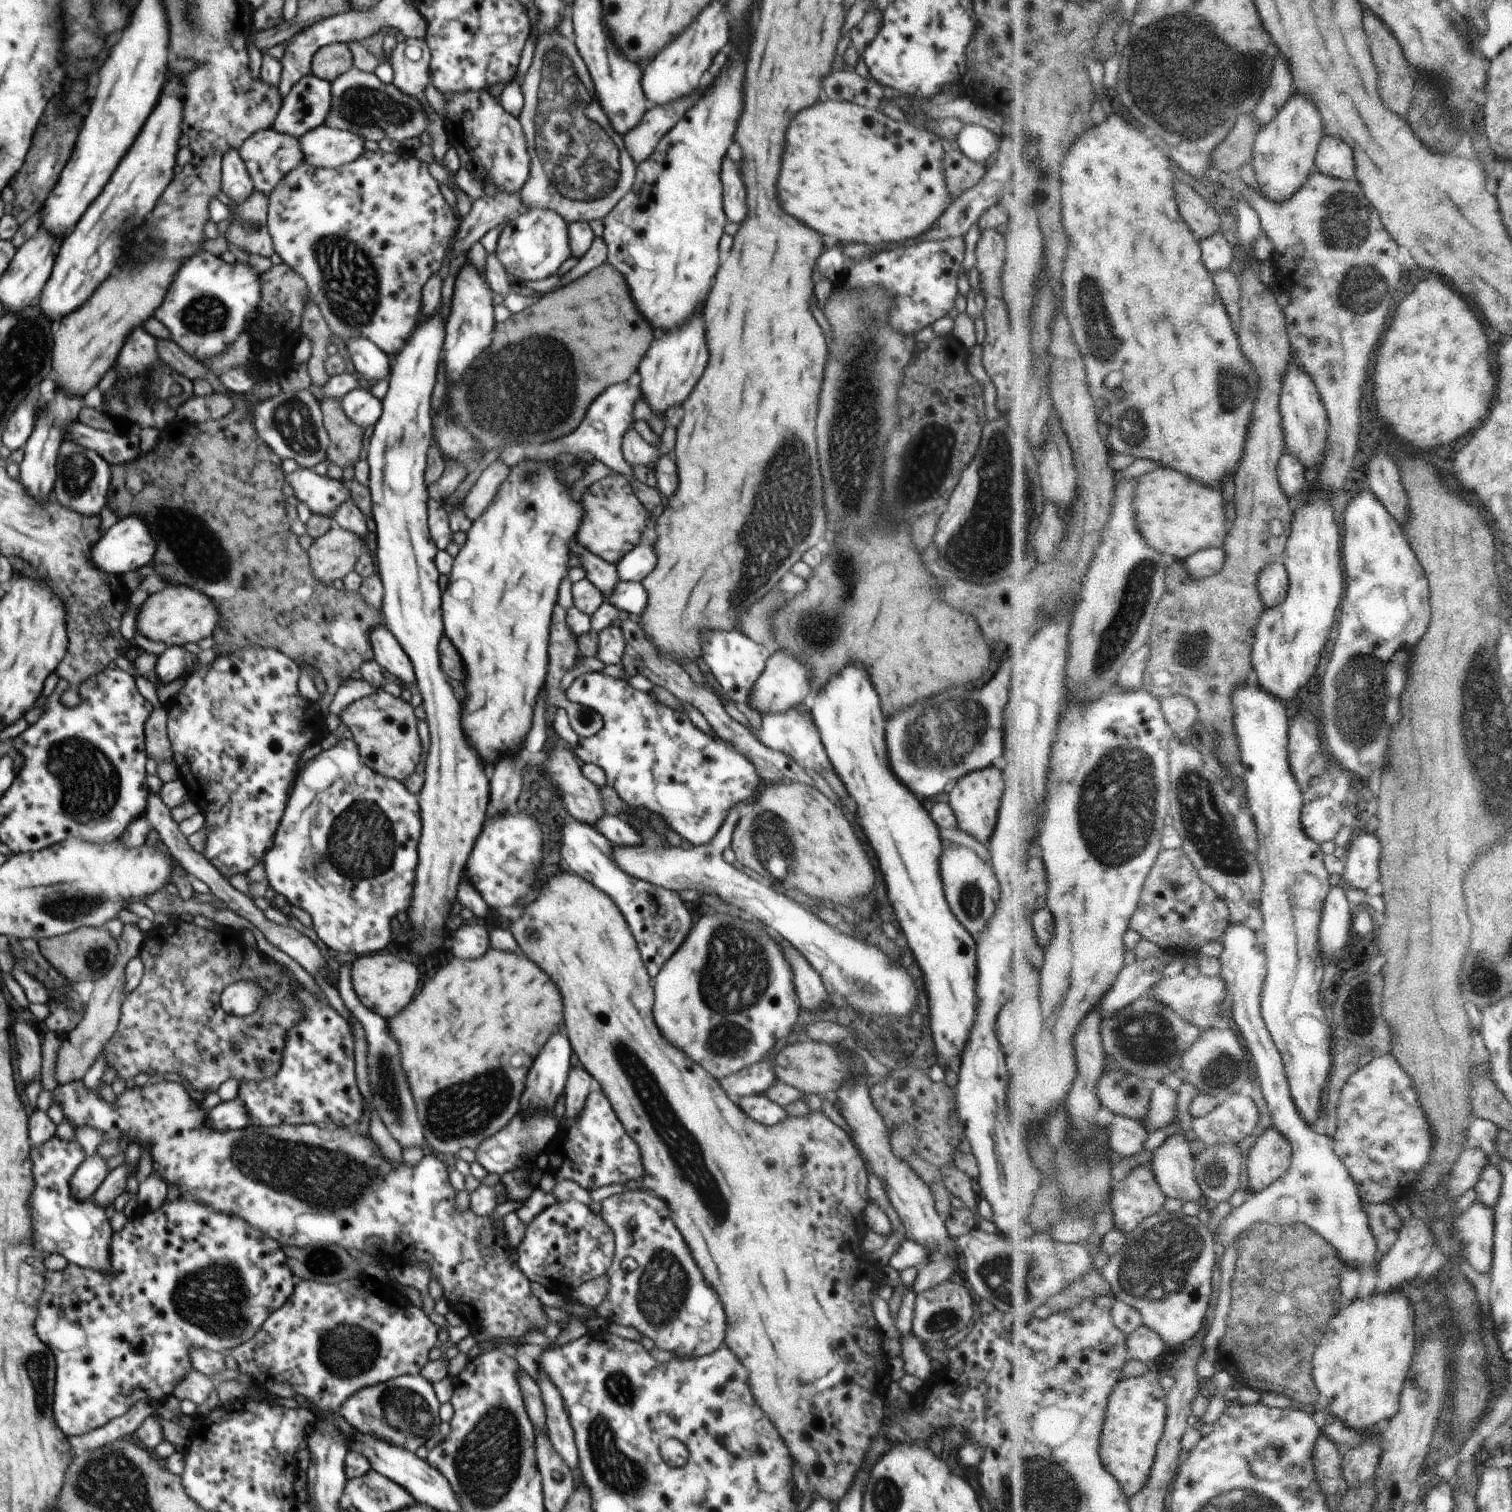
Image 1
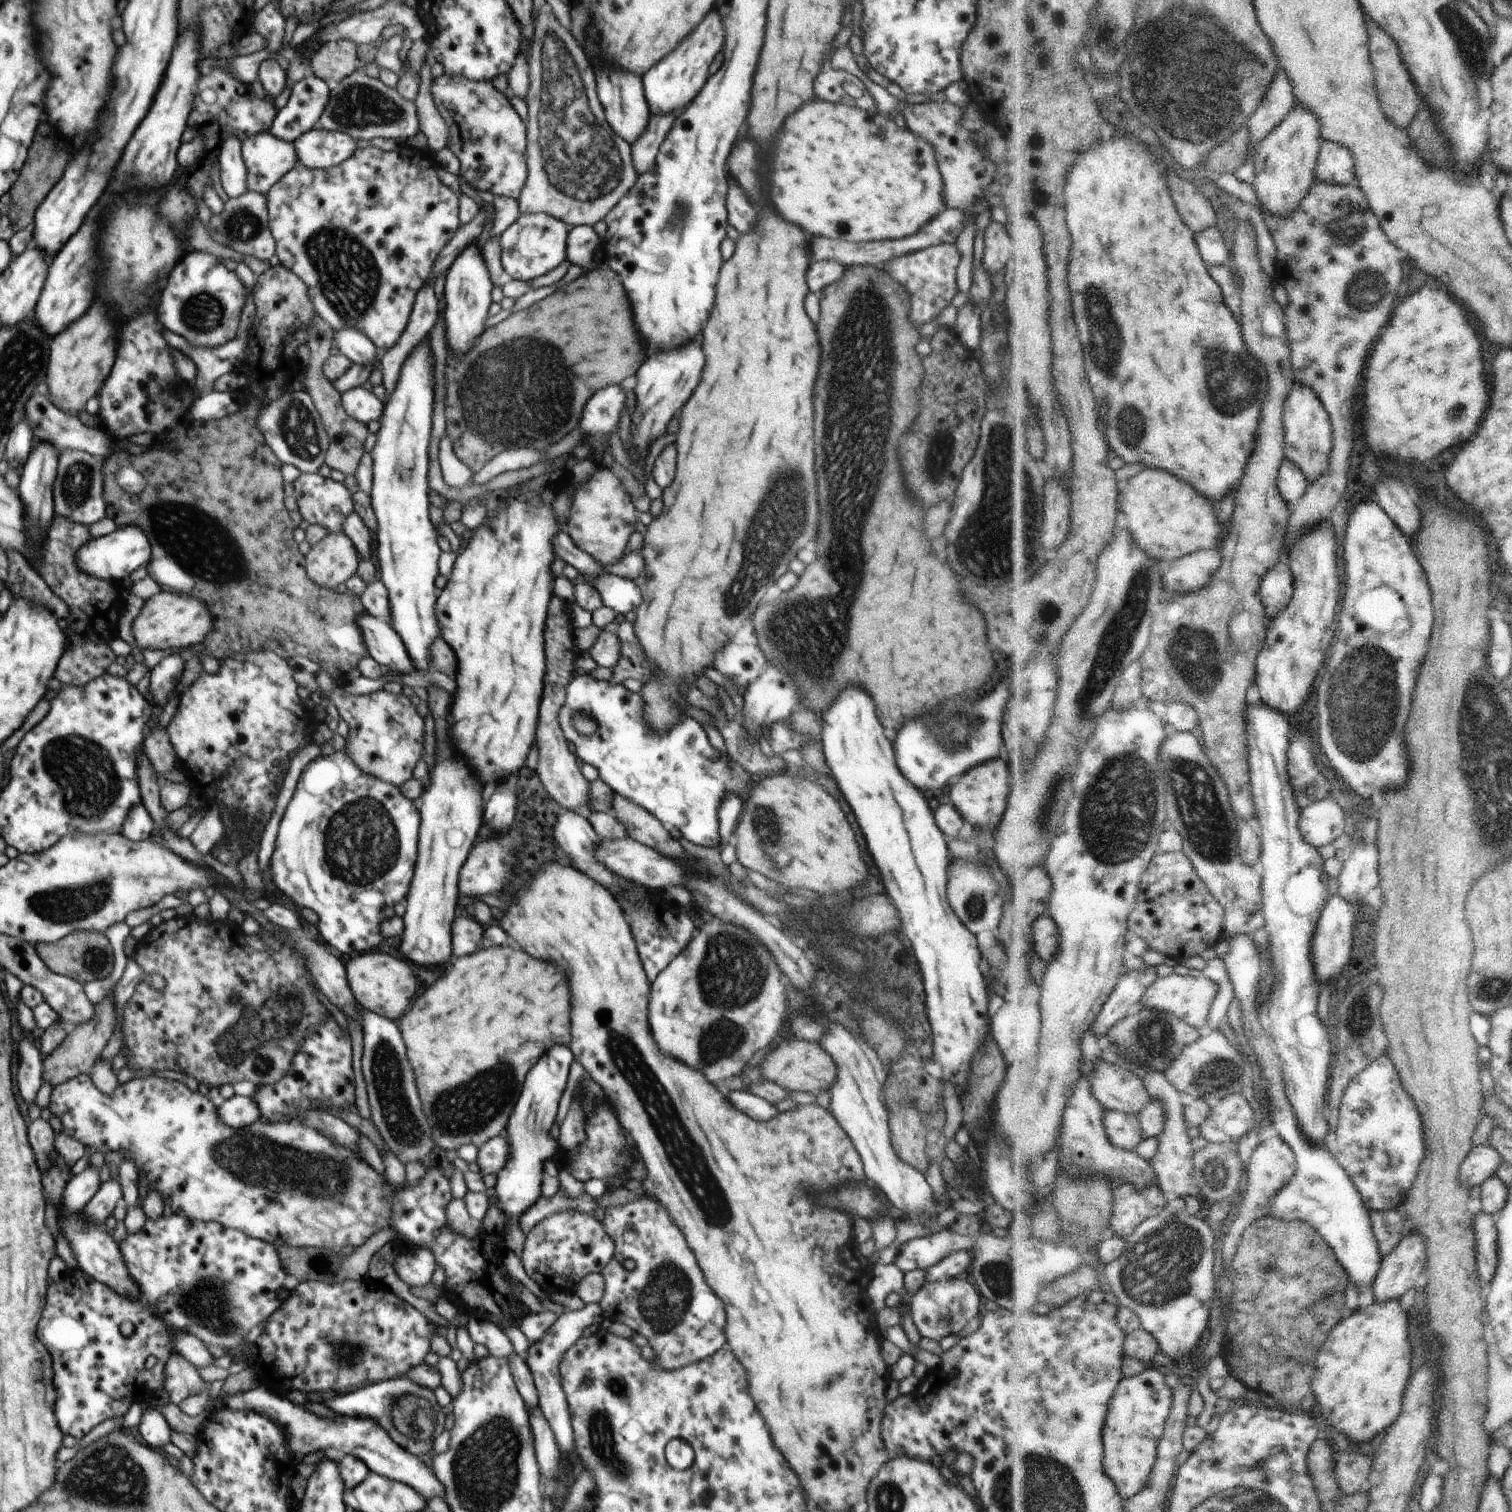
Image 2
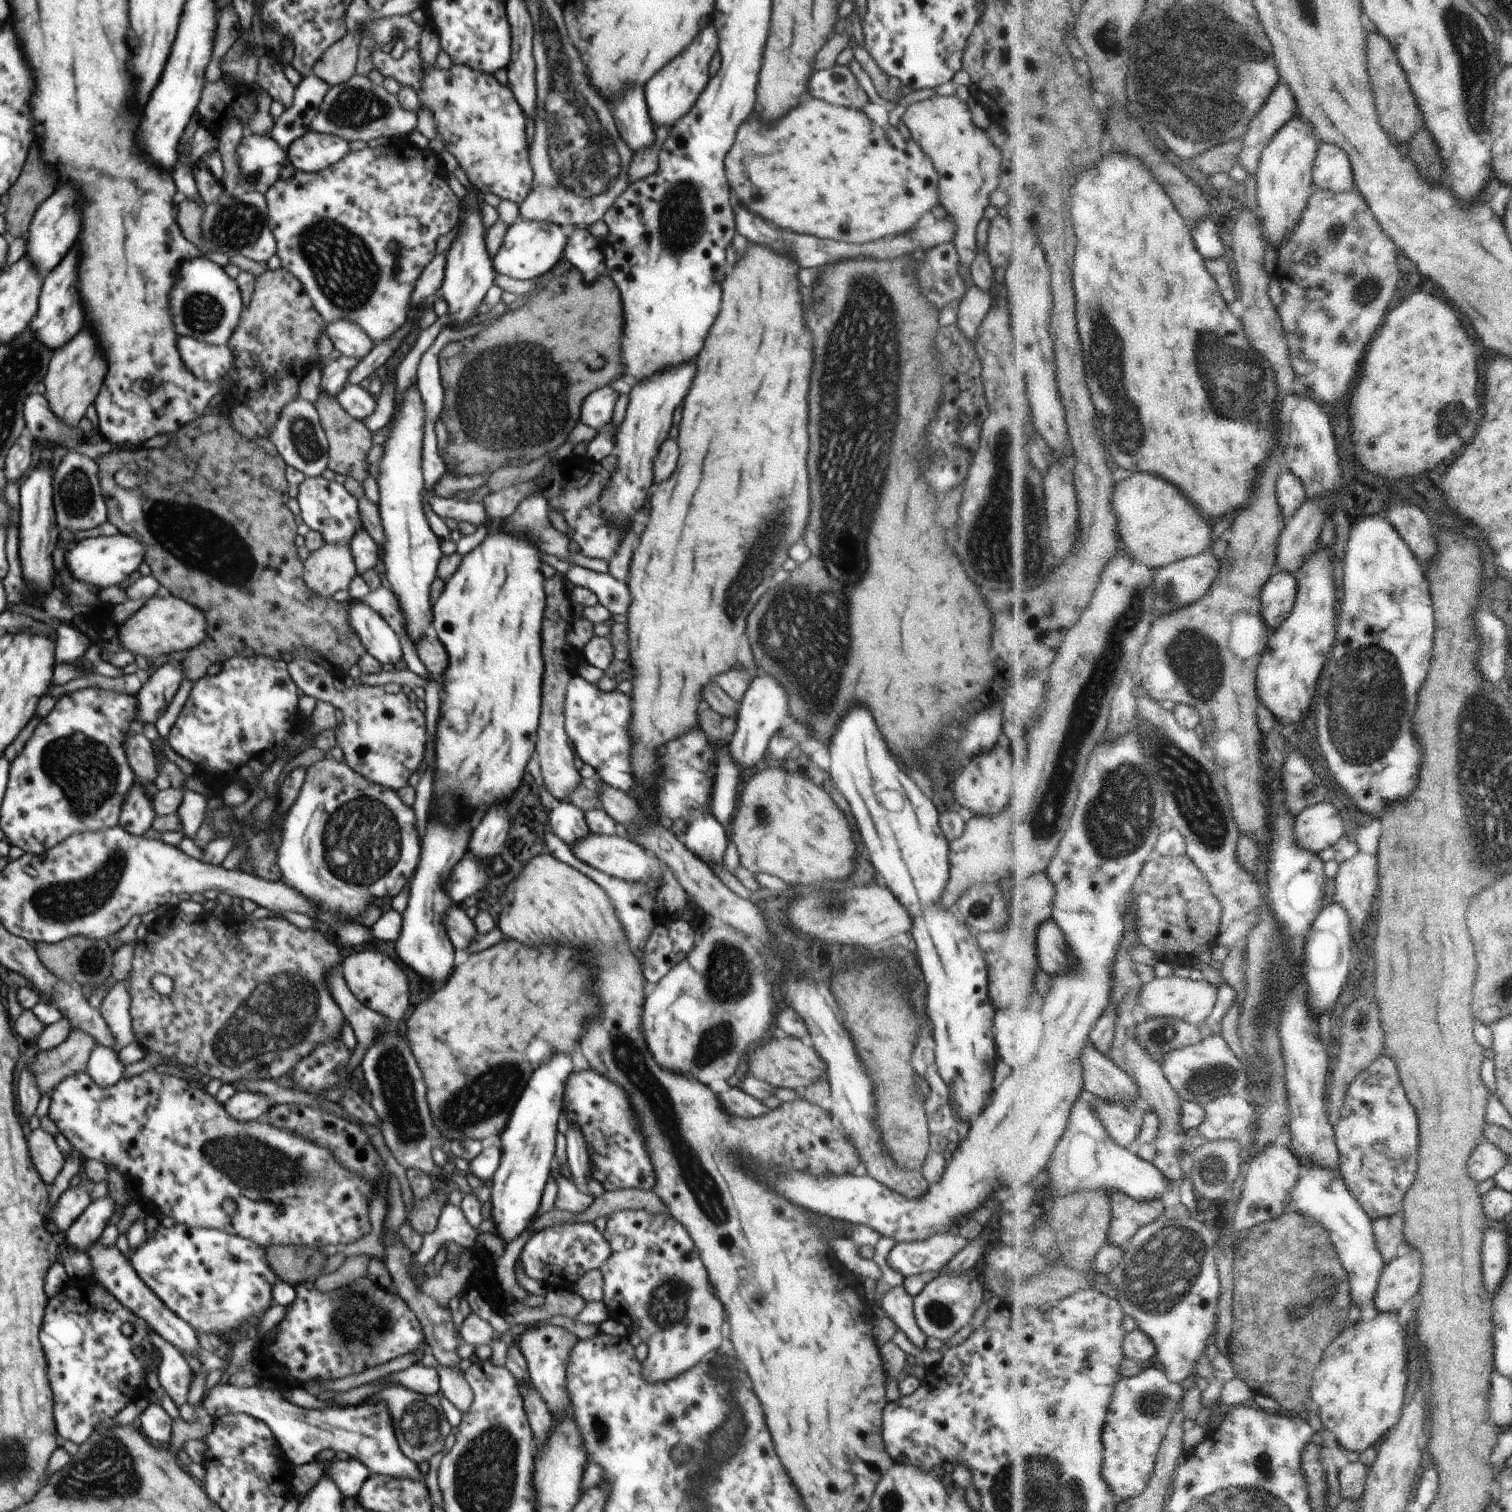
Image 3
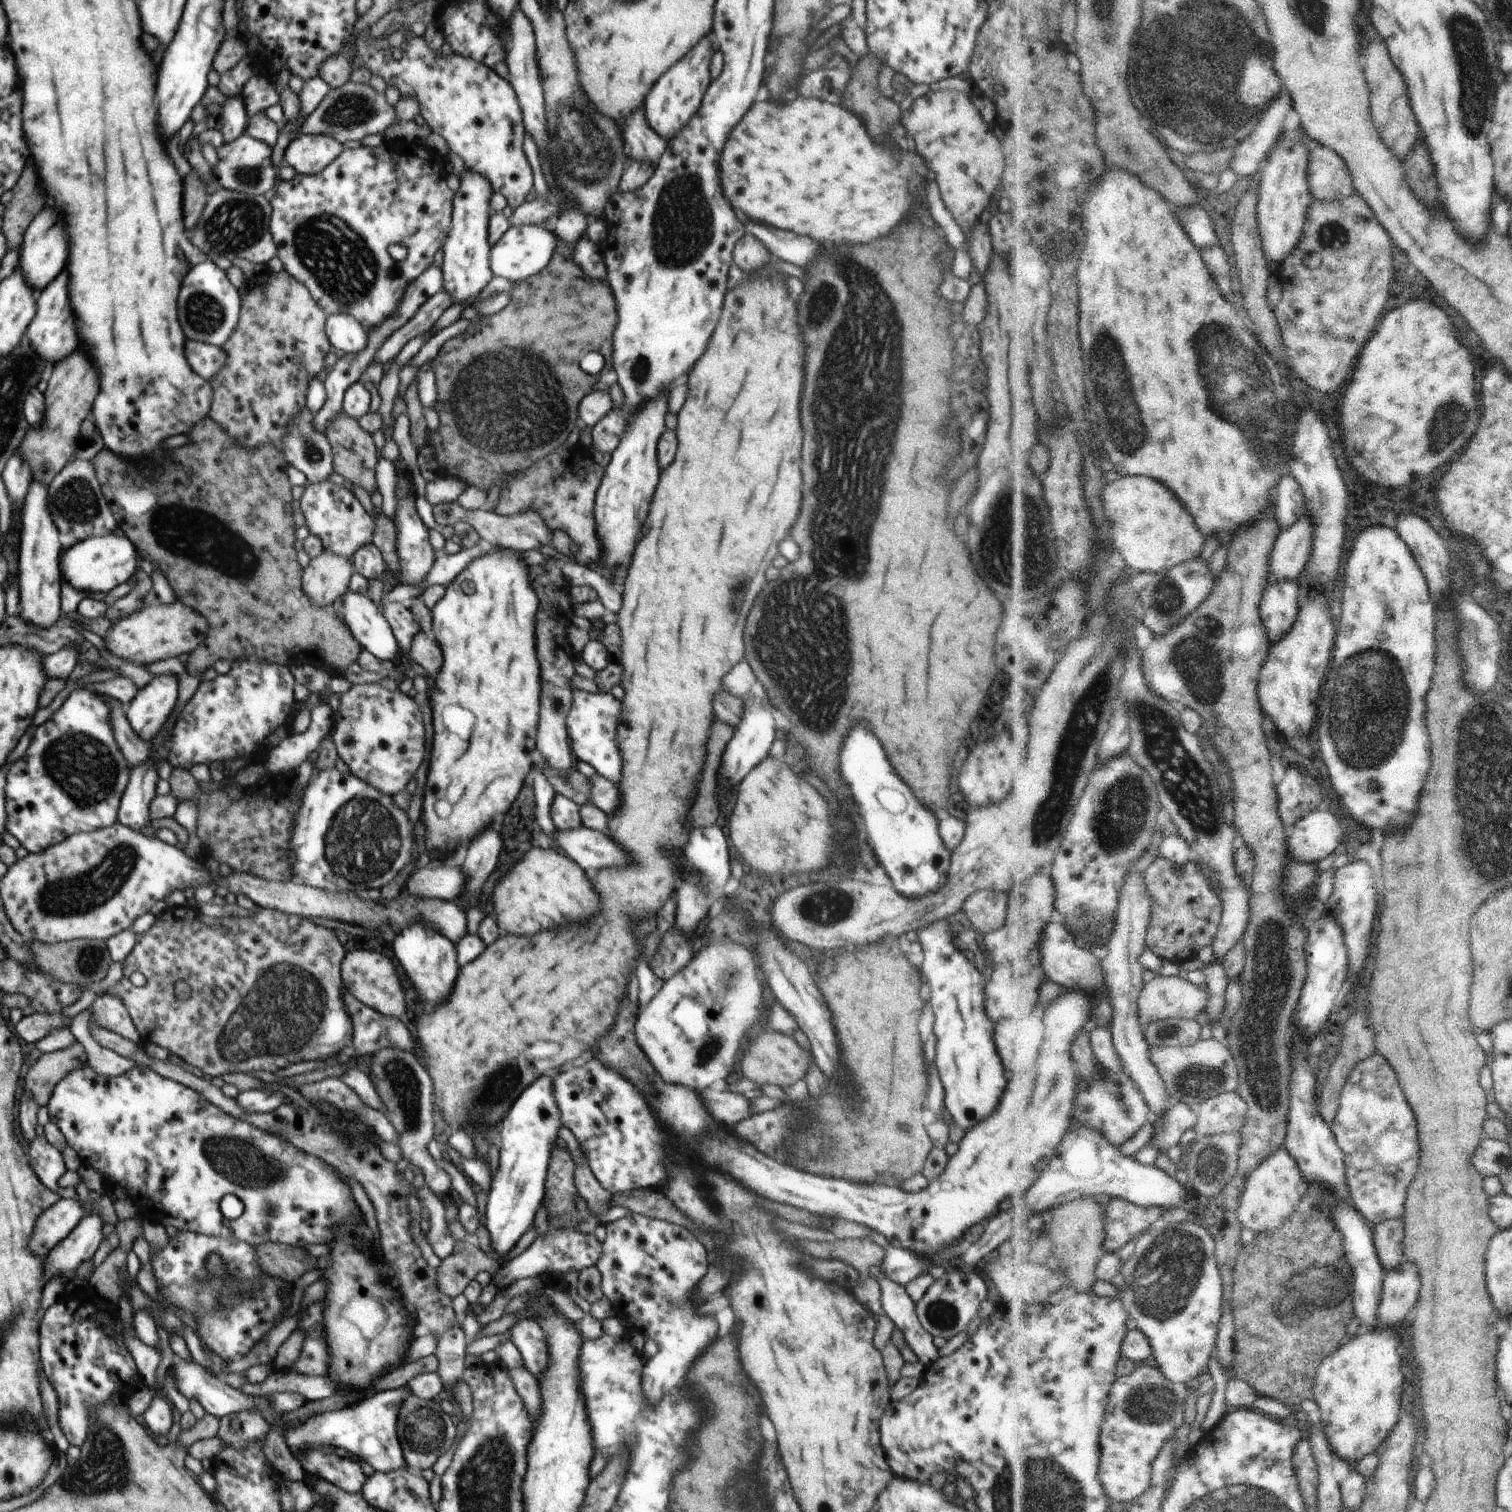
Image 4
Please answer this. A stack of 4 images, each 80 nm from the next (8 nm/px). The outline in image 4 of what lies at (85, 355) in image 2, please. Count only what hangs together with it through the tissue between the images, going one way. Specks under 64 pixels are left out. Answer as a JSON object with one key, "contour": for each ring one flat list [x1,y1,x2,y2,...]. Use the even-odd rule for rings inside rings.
{"contour":[[76,350,72,356,68,356,66,360,51,368,52,378,48,378,45,394,45,417,37,427,29,427,16,450,30,467,33,480,39,481,45,487,49,486,59,472,62,472,76,449,81,449,80,424,88,418,88,414,91,414,92,402,98,394,98,374,92,362,88,362,88,356,84,356,80,350]]}

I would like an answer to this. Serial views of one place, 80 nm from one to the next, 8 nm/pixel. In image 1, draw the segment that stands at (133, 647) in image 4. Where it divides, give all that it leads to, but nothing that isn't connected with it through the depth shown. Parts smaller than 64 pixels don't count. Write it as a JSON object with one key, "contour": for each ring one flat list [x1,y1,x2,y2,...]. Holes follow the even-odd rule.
{"contour":[[169,584,164,590,151,594,141,606,135,630,154,642,164,642,168,647,182,647,186,642,197,643,213,636,219,612,205,594,184,585]]}

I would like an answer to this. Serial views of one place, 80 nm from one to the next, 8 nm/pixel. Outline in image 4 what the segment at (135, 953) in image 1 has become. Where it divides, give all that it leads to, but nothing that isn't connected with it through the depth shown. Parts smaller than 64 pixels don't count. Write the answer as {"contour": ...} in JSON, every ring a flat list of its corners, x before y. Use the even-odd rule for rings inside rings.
{"contour":[[78,1042,70,1048,43,1053,25,1077,24,1089,40,1107,46,1107,54,1087,71,1070,87,1064,85,1048]]}

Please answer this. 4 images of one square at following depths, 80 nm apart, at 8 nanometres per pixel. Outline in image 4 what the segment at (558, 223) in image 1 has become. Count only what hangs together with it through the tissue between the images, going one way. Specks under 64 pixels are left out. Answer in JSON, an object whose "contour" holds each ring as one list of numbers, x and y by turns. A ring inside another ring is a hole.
{"contour":[[542,224,511,226,500,237,500,240,491,246,489,263,493,276,502,276,502,278,508,278,516,283,538,274,552,262,559,240,560,238,552,230,548,230,548,227]]}

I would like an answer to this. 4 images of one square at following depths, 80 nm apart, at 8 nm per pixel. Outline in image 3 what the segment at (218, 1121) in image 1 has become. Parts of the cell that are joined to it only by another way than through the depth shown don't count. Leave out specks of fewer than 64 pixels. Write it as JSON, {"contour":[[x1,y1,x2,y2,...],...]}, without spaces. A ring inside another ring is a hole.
{"contour":[[238,1091,224,1104,226,1112,237,1121,250,1122,260,1119,274,1106,266,1095,249,1091]]}

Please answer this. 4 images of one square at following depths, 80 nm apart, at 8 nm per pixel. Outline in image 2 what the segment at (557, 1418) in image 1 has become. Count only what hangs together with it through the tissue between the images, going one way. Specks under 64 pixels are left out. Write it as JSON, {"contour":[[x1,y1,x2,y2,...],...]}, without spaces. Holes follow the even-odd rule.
{"contour":[[588,1303,580,1310,562,1313,556,1322,545,1331,541,1340,529,1344,528,1356,525,1361,531,1370,537,1388,539,1407,548,1419,556,1442,564,1456,570,1456,574,1452,575,1438,569,1404,562,1386,560,1363,565,1352,582,1337,582,1330,592,1324,600,1326,604,1319,603,1310,599,1303]]}

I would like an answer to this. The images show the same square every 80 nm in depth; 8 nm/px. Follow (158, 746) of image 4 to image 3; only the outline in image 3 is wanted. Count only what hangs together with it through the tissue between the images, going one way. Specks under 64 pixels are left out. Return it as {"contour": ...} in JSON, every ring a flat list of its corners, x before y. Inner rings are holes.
{"contour":[[134,780,122,803,119,824,134,836,142,836,153,826,155,815,151,798,143,784]]}

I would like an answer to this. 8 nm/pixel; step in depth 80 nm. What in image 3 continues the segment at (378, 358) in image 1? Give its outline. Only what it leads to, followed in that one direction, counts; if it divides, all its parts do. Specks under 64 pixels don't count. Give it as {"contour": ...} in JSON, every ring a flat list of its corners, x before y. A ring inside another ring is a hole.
{"contour":[[338,319,325,323,325,333,332,341,333,347,343,356,364,358,375,342,360,328,359,324,348,319]]}

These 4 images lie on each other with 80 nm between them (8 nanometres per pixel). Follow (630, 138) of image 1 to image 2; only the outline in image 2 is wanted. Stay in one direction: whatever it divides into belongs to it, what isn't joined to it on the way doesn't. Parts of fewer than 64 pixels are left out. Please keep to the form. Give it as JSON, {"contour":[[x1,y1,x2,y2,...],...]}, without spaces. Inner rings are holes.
{"contour":[[670,114,670,116,651,115,645,133,631,144,633,167,638,176,655,168,656,155,674,124,674,116,676,114]]}

